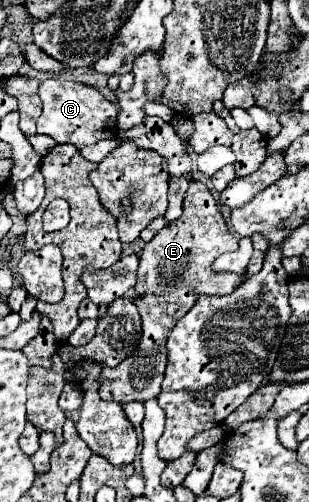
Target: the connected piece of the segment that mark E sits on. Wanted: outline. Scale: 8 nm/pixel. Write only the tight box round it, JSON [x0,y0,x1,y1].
[99,181,247,403]

